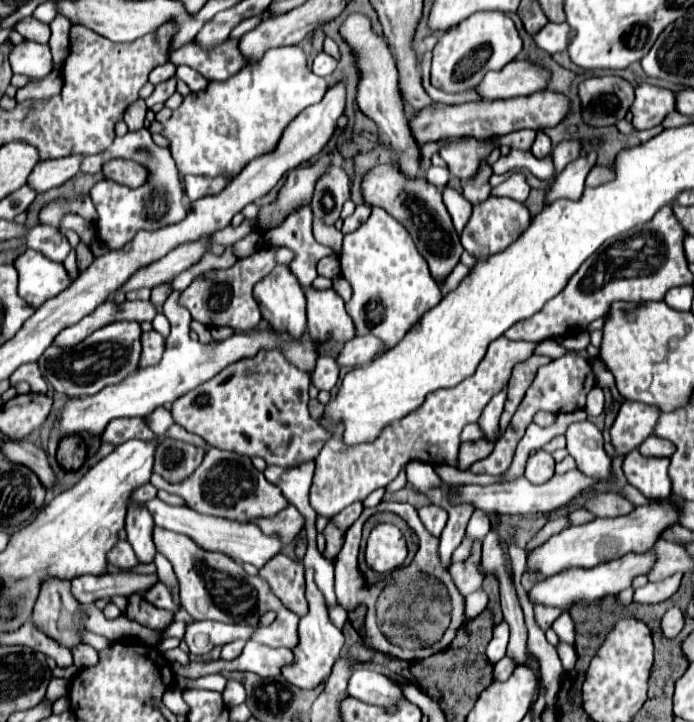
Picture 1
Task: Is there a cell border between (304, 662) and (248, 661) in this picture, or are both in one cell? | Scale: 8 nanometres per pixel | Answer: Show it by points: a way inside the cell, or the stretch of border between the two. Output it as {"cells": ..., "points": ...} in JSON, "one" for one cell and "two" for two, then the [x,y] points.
{"cells":"two","points":[[282,675],[282,669],[285,669],[286,667],[292,666],[294,664],[293,649]]}

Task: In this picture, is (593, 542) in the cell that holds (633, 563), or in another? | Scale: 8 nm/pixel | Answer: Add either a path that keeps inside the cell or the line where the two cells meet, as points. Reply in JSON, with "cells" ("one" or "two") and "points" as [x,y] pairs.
{"cells":"two","points":[[546,577],[560,574],[574,567],[582,569],[594,568],[603,562],[621,558],[625,554],[650,551]]}

